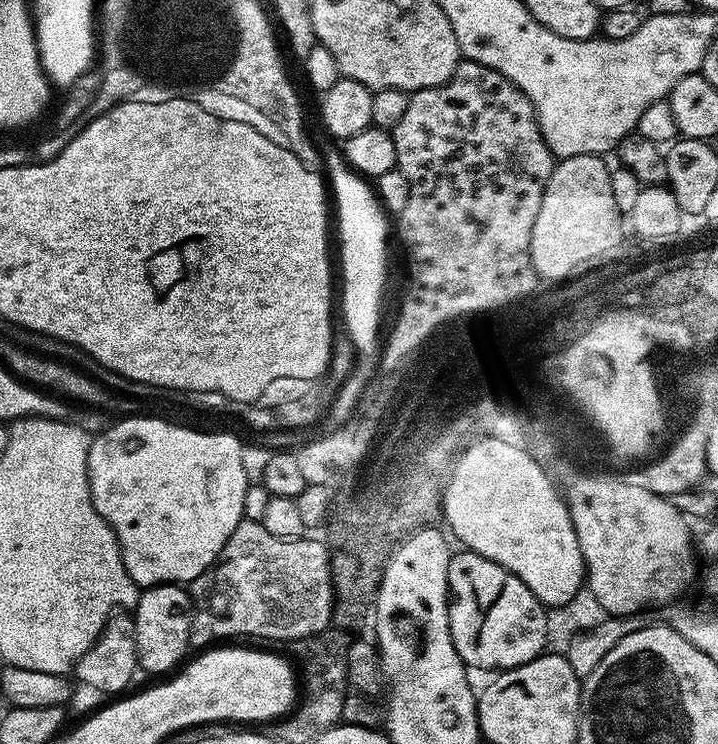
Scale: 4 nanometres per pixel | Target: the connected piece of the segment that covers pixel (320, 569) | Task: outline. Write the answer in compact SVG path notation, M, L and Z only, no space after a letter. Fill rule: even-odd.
M241 520L230 534L220 559L190 585L193 597L199 598L192 614L191 647L196 650L217 642L228 642L231 636L257 636L260 640L304 640L329 631L332 624L334 593L332 591L332 558L320 540L283 540L274 538L258 520Z

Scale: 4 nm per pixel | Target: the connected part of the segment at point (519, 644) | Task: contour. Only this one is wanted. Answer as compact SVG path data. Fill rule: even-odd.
M460 550L460 553L457 551L453 555L448 567L448 591L450 634L468 668L481 667L482 670L499 674L545 655L548 647L545 607L513 572L506 571L492 560L482 558L477 552Z

